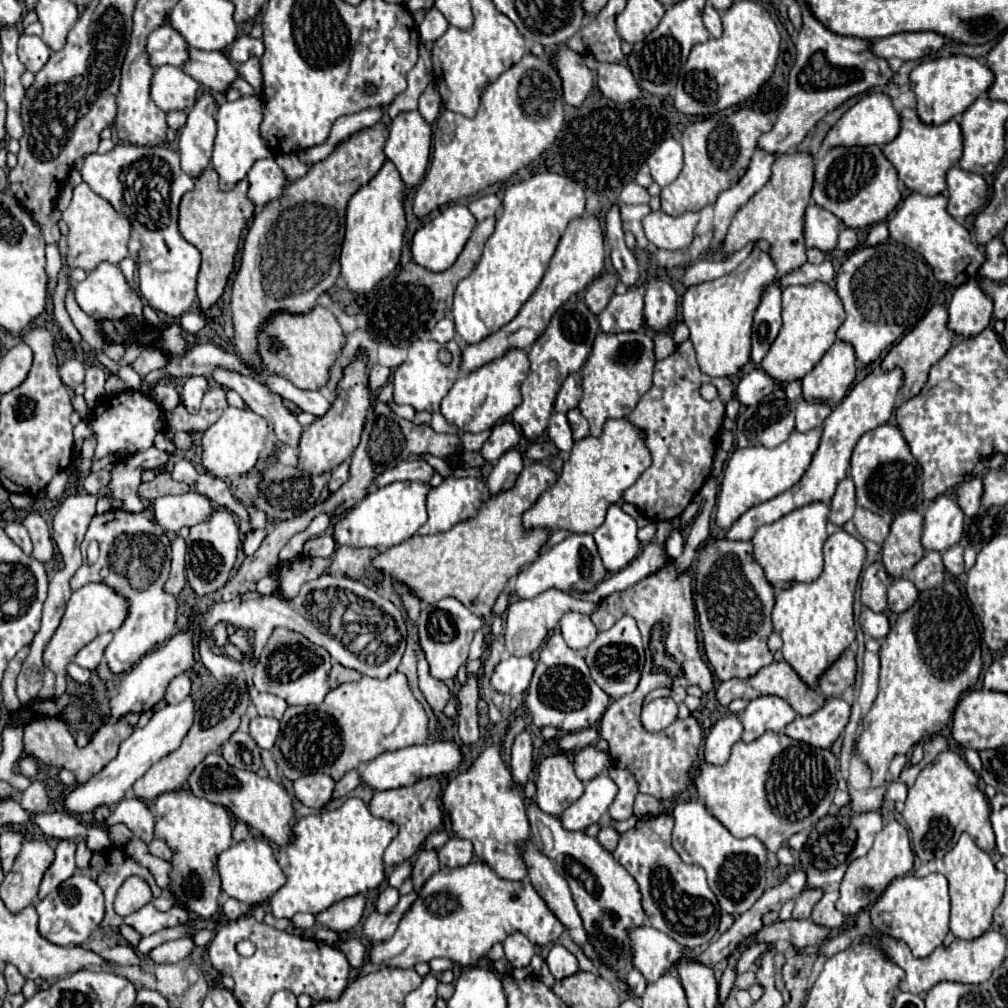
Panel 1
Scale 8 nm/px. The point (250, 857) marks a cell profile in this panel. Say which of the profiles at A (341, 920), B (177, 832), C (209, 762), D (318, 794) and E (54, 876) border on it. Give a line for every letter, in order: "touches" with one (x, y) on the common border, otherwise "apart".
A: apart
B: touches (216, 865)
C: touches (268, 840)
D: apart
E: apart

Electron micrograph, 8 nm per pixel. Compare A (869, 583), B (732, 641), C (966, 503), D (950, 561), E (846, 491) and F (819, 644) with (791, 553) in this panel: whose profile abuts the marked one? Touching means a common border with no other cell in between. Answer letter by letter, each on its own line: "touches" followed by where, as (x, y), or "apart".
A: apart
B: touches (760, 567)
C: apart
D: apart
E: touches (828, 514)
F: touches (818, 575)

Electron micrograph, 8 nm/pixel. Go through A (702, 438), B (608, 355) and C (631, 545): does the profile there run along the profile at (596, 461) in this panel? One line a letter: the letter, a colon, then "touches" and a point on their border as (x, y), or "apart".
A: touches (648, 452)
B: touches (604, 425)
C: touches (605, 515)

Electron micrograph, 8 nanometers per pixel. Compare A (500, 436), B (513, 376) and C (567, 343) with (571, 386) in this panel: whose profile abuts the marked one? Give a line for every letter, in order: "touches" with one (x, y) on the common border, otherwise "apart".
A: apart
B: apart
C: touches (560, 387)

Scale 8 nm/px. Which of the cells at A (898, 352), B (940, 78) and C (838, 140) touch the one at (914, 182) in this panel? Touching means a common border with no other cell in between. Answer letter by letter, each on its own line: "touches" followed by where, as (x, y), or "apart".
A: apart
B: touches (931, 124)
C: touches (898, 131)

